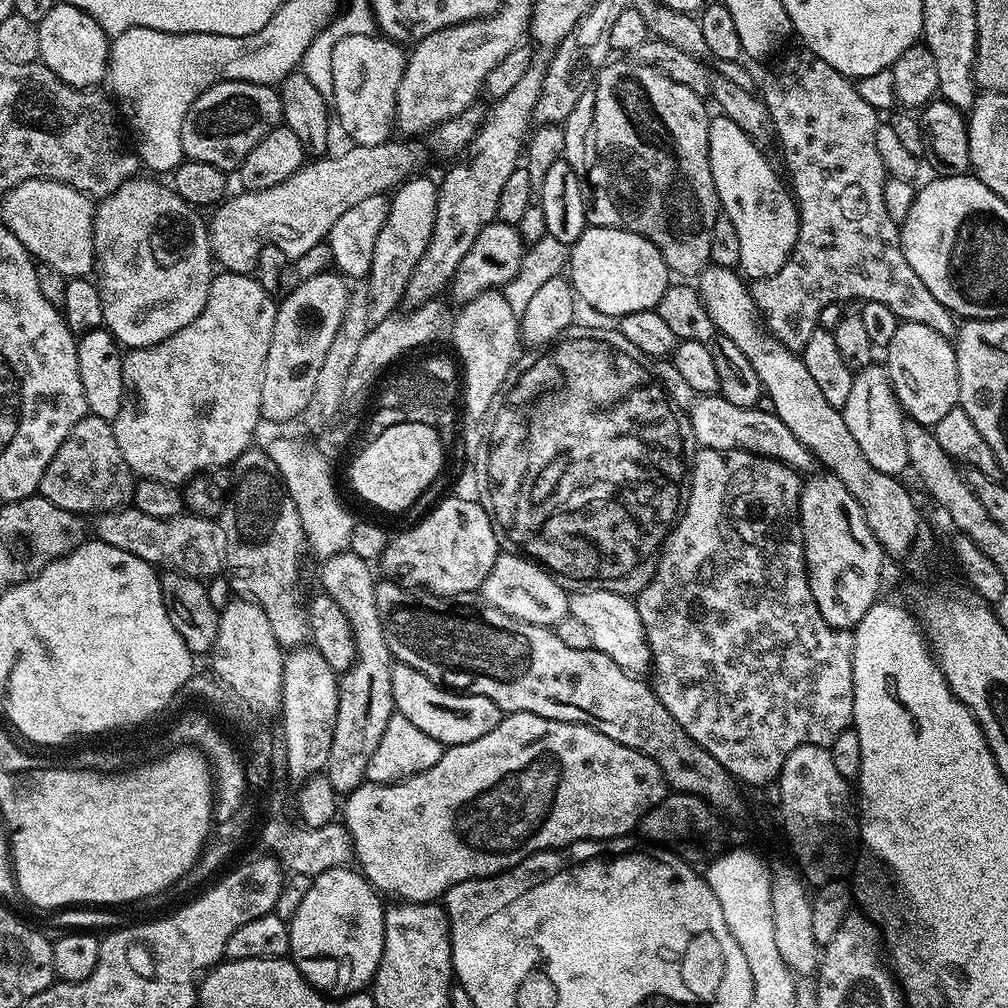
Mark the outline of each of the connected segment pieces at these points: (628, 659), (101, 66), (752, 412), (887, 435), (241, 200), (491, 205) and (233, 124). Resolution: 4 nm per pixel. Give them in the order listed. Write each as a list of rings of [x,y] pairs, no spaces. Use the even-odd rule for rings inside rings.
[[[584,586],[581,589],[581,592],[573,591],[569,595],[568,615],[579,618],[587,626],[592,647],[606,654],[606,658],[614,658],[614,662],[618,662],[618,666],[622,666],[622,670],[626,670],[631,676],[643,677],[644,671],[647,673],[652,667],[652,651],[635,599],[595,586]]]
[[[57,2],[50,10],[50,14],[46,14],[46,18],[42,18],[42,22],[36,25],[36,29],[38,30],[38,50],[40,51],[39,63],[44,64],[58,78],[62,78],[62,82],[75,88],[96,88],[99,80],[103,81],[107,77],[110,36],[90,14],[84,13],[76,6]]]
[[[704,394],[693,402],[690,415],[690,436],[700,448],[742,450],[753,452],[756,456],[769,456],[771,460],[780,460],[801,474],[807,473],[807,468],[814,464],[812,452],[790,432],[789,427],[775,413],[767,413],[756,407],[734,406],[734,402],[726,402],[726,398],[719,394]]]
[[[879,363],[859,369],[852,377],[850,398],[846,398],[846,406],[842,409],[846,425],[854,434],[854,439],[866,454],[866,462],[874,466],[874,470],[882,470],[882,474],[899,477],[900,471],[908,468],[906,454],[906,413],[896,401],[892,383],[888,377],[887,367]]]
[[[389,138],[378,146],[352,144],[341,156],[328,154],[305,163],[289,180],[270,186],[270,190],[240,190],[237,196],[229,195],[211,213],[212,220],[210,216],[207,221],[215,263],[225,272],[248,274],[257,267],[260,251],[267,244],[276,244],[284,258],[295,258],[325,243],[334,222],[338,222],[346,210],[366,198],[391,193],[423,169],[420,167],[427,162],[428,152],[418,144],[420,142],[396,139]]]
[[[539,62],[533,63],[524,74],[522,78],[518,78],[518,83],[515,84],[513,88],[508,91],[506,95],[503,96],[501,100],[495,101],[491,105],[492,109],[486,112],[486,119],[481,123],[480,130],[477,132],[475,138],[472,139],[471,144],[468,145],[466,149],[466,157],[468,160],[461,159],[459,162],[461,164],[456,164],[448,173],[444,176],[444,181],[441,179],[439,181],[436,193],[438,194],[438,206],[434,210],[434,232],[430,234],[430,244],[426,246],[426,252],[422,254],[422,262],[418,262],[418,266],[414,266],[414,274],[410,278],[410,282],[406,282],[406,290],[404,291],[404,304],[407,305],[409,309],[414,309],[419,306],[419,304],[424,304],[427,300],[435,299],[442,291],[449,285],[449,281],[452,279],[455,270],[458,269],[459,262],[462,258],[466,256],[469,251],[470,246],[473,245],[474,240],[480,234],[485,226],[487,226],[492,221],[496,220],[496,211],[498,210],[498,197],[502,194],[502,185],[505,184],[508,179],[510,179],[510,174],[514,174],[514,170],[518,167],[522,160],[522,153],[525,151],[526,137],[529,135],[530,129],[533,127],[534,121],[532,115],[534,110],[538,106],[538,98],[542,94],[542,78],[544,77],[545,65]]]
[[[223,80],[207,88],[198,99],[192,103],[186,114],[186,122],[182,122],[182,150],[189,160],[207,162],[210,166],[218,166],[226,174],[239,169],[240,163],[262,142],[262,138],[271,128],[281,123],[280,94],[275,87],[266,84],[247,84],[246,82],[230,82]]]

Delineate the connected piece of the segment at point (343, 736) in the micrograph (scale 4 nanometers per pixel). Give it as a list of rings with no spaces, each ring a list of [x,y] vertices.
[[[350,551],[336,553],[325,559],[320,565],[320,584],[323,595],[334,598],[338,606],[342,606],[342,614],[346,614],[346,622],[352,627],[352,637],[356,643],[356,661],[339,677],[340,693],[338,694],[338,714],[334,722],[334,734],[330,742],[330,754],[326,765],[326,775],[330,778],[330,786],[334,786],[337,794],[353,792],[358,785],[365,783],[366,766],[370,766],[370,754],[374,754],[382,730],[386,730],[386,722],[390,722],[394,705],[392,703],[392,687],[390,674],[394,657],[390,646],[386,646],[386,634],[382,630],[382,618],[376,605],[377,577],[372,577],[373,565],[367,560],[358,558],[358,554]]]

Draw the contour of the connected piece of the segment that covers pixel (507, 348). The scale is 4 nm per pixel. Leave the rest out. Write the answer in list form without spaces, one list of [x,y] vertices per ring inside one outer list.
[[[500,290],[478,294],[468,304],[463,305],[458,312],[460,313],[457,316],[455,313],[454,319],[451,321],[450,333],[452,332],[452,344],[456,347],[457,354],[460,355],[458,364],[462,369],[462,396],[470,396],[470,400],[486,400],[501,392],[505,387],[504,379],[507,378],[508,371],[511,370],[512,363],[516,360],[516,351],[520,346],[522,347],[518,315],[510,308],[503,291]]]

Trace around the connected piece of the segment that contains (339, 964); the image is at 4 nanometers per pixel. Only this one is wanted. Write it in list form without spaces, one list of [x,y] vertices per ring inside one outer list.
[[[355,867],[326,870],[312,877],[309,892],[303,896],[298,910],[294,910],[294,918],[288,921],[288,933],[290,959],[317,992],[322,992],[329,998],[343,998],[355,996],[357,992],[363,992],[371,985],[380,965],[384,945],[386,904],[380,900],[383,900],[381,893],[377,892],[364,873]]]

